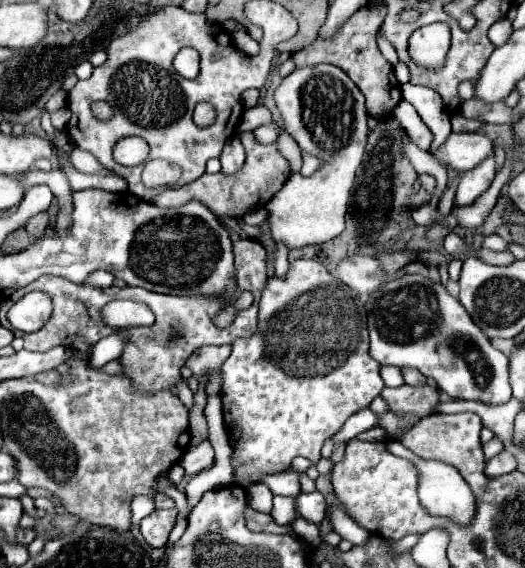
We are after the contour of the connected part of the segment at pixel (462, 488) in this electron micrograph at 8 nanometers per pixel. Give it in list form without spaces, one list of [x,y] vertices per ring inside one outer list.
[[[388,441],[386,447],[388,447],[390,453],[394,453],[396,457],[404,457],[404,459],[408,459],[410,463],[414,463],[414,465],[418,467],[418,471],[420,471],[418,497],[420,497],[420,503],[426,507],[426,511],[428,511],[430,515],[450,517],[452,521],[462,523],[462,525],[468,523],[468,521],[474,517],[474,509],[476,509],[476,505],[474,505],[474,495],[472,495],[468,483],[464,483],[462,475],[460,475],[454,467],[450,467],[450,465],[442,463],[442,461],[422,459],[422,457],[414,455],[410,449],[406,449],[400,441]]]

